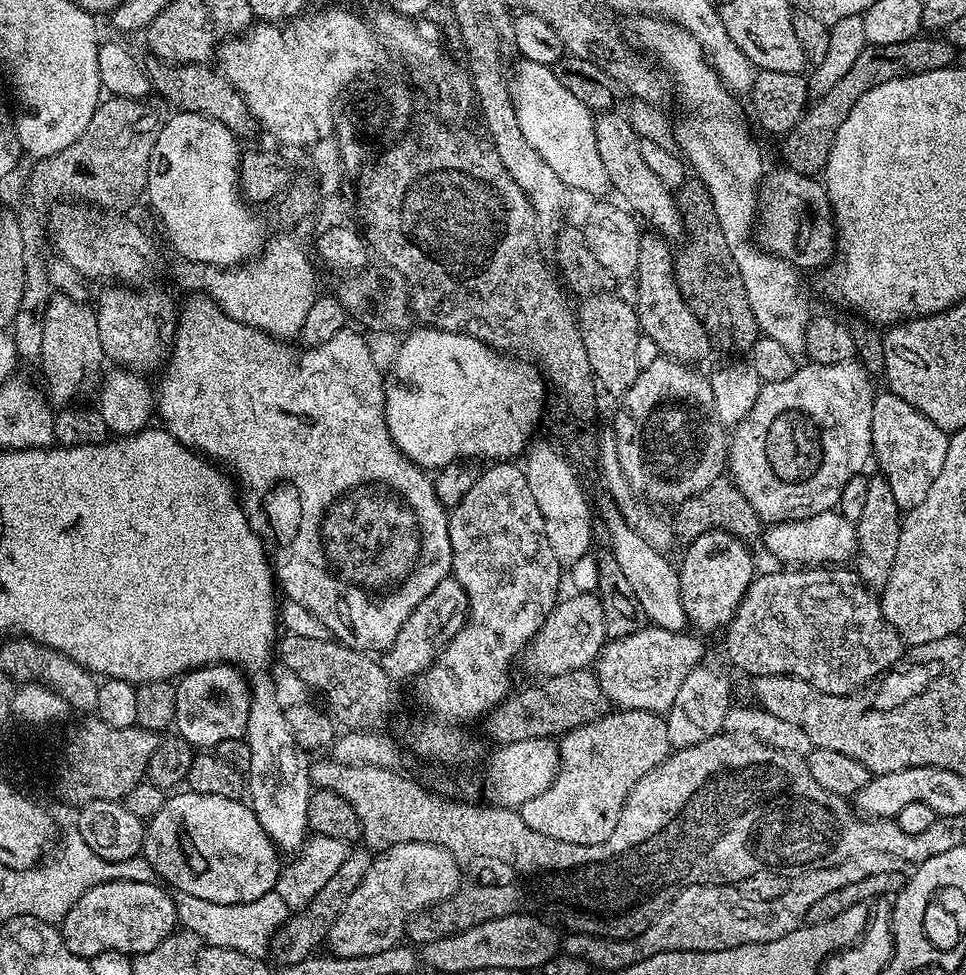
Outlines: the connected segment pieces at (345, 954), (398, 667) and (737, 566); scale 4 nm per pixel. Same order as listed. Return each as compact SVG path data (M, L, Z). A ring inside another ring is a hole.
M410 842L409 844L395 844L393 848L385 848L373 859L370 870L366 870L366 878L362 878L362 882L358 882L358 890L354 890L354 894L350 894L350 898L346 898L346 906L342 910L342 914L338 914L338 918L334 922L332 929L328 931L326 941L327 947L332 947L330 950L333 957L342 959L348 958L363 958L366 955L379 954L384 950L399 945L405 939L408 920L414 914L418 914L423 908L428 908L431 904L440 904L444 900L451 900L456 895L457 888L460 887L460 868L456 864L456 860L452 855L440 844L427 844L426 842Z
M449 575L430 593L402 622L402 630L394 638L394 642L385 648L382 653L382 663L386 674L392 681L401 682L401 680L411 681L420 675L435 662L440 651L446 647L462 630L462 626L468 623L468 599L466 590L456 580L455 576Z
M713 528L685 548L688 549L684 552L684 561L679 561L678 564L685 621L704 632L712 632L715 628L723 629L731 622L732 615L738 610L754 579L749 545L734 534Z

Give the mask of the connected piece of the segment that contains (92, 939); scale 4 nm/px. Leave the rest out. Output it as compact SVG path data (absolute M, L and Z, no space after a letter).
M140 878L107 880L86 890L86 894L82 894L82 898L70 906L59 925L66 946L74 954L87 958L102 954L102 950L118 950L129 954L154 950L158 942L178 928L173 893L167 887L156 884L143 884Z

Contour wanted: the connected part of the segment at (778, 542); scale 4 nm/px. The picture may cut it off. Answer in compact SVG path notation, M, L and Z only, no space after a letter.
M839 510L814 514L805 520L782 520L769 528L772 529L769 532L767 529L762 536L764 548L770 555L785 560L788 566L844 566L856 554L855 523L847 520Z

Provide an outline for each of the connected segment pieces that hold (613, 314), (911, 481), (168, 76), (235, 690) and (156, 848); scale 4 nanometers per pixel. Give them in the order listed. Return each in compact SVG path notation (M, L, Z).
M601 293L599 296L585 297L576 317L580 337L586 346L586 358L590 358L593 377L601 389L613 398L619 398L634 386L641 366L638 362L638 340L642 335L637 322L635 307L614 295Z
M881 391L872 401L872 450L875 463L880 463L879 475L890 482L890 491L894 494L894 502L898 502L901 510L918 506L922 498L926 498L930 486L934 486L934 478L946 463L946 450L950 439L926 414L914 410L910 402L898 398L893 392Z
M149 59L148 76L158 91L173 104L173 109L209 116L226 126L237 137L244 138L248 127L254 124L252 112L246 106L242 94L215 67L208 64L165 64L163 60Z
M207 664L204 668L193 668L179 677L176 684L175 731L196 750L215 749L218 742L226 738L241 738L248 725L252 702L252 690L245 673L231 664Z
M191 790L169 795L162 810L147 821L142 856L148 859L149 866L161 876L159 879L165 885L176 884L177 893L194 894L194 898L206 898L206 902L219 904L254 902L262 898L262 894L275 889L276 880L282 873L281 853L243 799L227 800L218 798L216 794L198 794Z

